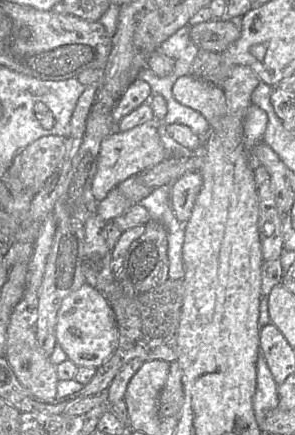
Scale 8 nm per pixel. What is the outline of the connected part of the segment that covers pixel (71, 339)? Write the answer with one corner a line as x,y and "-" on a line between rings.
84,283
67,295
58,309
55,327
56,341
76,366
101,366
118,345
115,313
102,292

